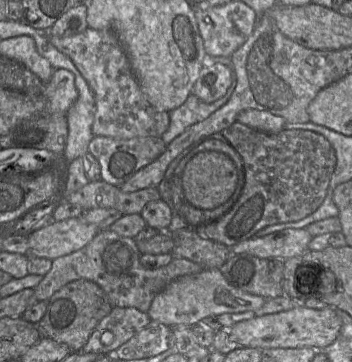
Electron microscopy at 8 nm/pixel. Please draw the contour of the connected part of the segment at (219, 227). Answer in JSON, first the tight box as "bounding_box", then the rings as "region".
{"bounding_box":[193,121,336,247],"region":[[[237,121],[221,133],[243,160],[245,184],[239,199],[225,215],[214,222],[193,227],[201,237],[232,247],[254,237],[259,230],[267,226],[299,221],[315,212],[323,203],[336,167],[336,153],[322,134],[296,129],[285,129],[276,134],[269,134]]]}

